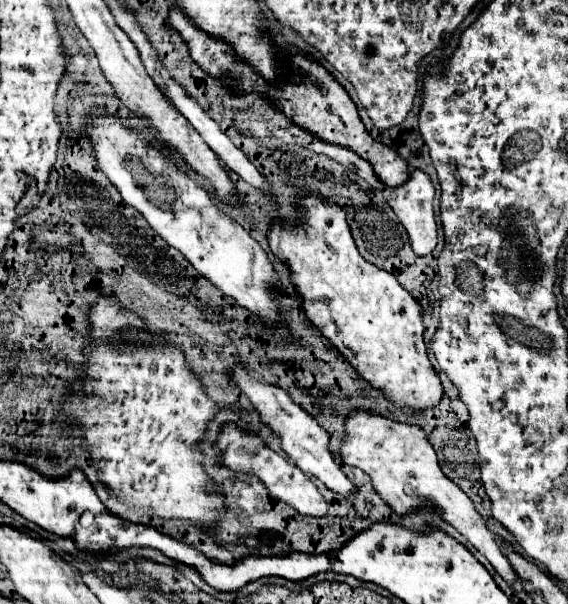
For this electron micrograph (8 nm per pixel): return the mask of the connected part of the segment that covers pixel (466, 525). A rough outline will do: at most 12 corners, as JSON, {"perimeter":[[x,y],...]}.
{"perimeter":[[350,411],[340,455],[404,515],[434,505],[508,583],[516,573],[422,427]]}

